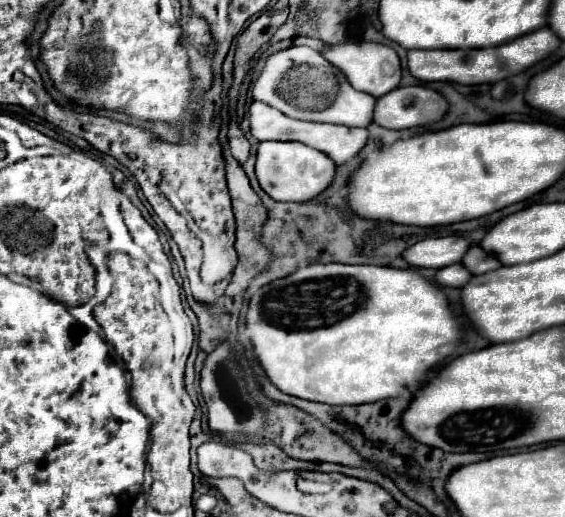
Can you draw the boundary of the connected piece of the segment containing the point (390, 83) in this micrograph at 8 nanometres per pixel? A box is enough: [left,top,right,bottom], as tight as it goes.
[320,42,402,98]

